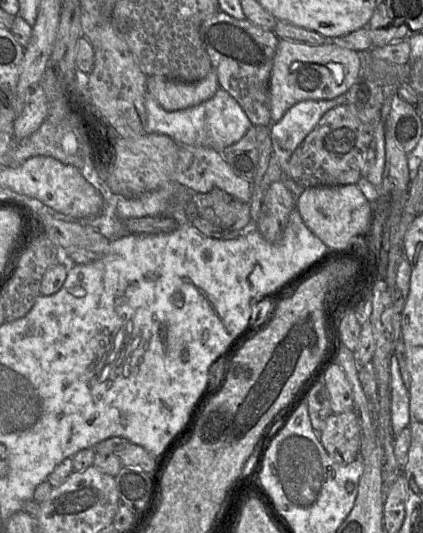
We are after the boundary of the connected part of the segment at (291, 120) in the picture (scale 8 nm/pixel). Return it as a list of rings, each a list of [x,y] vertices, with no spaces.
[[[346,93],[330,100],[304,100],[293,105],[279,121],[270,125],[273,150],[284,176],[287,174],[287,167],[292,153],[303,142],[307,135],[311,133],[322,116],[330,109],[345,103]]]

